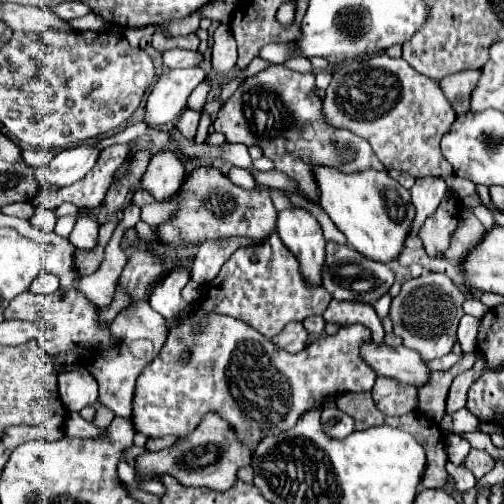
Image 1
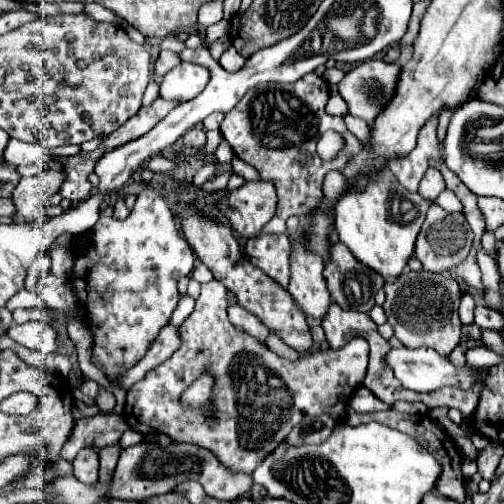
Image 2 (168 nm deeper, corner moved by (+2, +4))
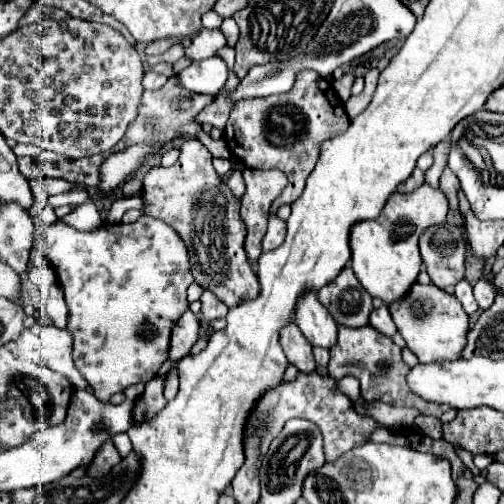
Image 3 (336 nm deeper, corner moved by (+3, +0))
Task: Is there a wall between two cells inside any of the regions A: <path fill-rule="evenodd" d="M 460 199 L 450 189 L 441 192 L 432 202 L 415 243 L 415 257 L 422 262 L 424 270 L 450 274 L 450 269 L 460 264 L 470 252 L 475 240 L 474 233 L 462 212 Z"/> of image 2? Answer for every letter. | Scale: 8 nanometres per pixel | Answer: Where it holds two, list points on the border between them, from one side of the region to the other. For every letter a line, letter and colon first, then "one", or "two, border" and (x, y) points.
A: two, border (433, 202), (450, 212), (461, 212)

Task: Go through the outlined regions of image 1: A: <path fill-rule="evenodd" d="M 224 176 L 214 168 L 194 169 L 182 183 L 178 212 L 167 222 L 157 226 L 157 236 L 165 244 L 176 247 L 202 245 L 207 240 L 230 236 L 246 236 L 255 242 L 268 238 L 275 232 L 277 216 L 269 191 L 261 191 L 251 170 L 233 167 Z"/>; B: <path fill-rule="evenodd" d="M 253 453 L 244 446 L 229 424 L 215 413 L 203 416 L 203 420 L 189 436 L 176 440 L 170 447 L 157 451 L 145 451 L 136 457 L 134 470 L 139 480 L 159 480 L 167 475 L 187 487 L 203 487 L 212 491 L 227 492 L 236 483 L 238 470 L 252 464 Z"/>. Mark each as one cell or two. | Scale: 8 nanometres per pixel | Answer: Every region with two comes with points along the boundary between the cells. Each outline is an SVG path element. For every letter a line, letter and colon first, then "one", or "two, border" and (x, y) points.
A: two, border (227, 176), (239, 187), (245, 189), (256, 187)
B: one

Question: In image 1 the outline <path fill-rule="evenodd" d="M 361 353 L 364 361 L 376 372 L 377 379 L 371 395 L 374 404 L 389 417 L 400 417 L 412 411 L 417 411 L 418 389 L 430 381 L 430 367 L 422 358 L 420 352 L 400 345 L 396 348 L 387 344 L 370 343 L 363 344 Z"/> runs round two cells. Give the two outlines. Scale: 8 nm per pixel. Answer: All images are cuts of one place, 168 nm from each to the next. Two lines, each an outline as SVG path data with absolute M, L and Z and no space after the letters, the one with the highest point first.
M370 341L362 345L361 353L377 376L394 379L400 384L415 386L416 389L430 381L431 370L427 361L420 352L404 345L394 348Z
M377 376L371 390L374 404L389 417L400 417L417 411L418 389L394 379Z

